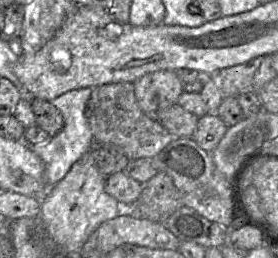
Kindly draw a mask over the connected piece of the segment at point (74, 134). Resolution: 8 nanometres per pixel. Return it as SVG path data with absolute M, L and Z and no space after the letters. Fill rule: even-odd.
M86 87L70 90L57 98L50 100L50 102L61 111L64 118L64 127L60 133L54 137L49 137L45 143L29 145L30 149L44 163L46 193L67 174L71 166L85 152L93 147L93 136L84 115L92 89L93 88L91 87Z

